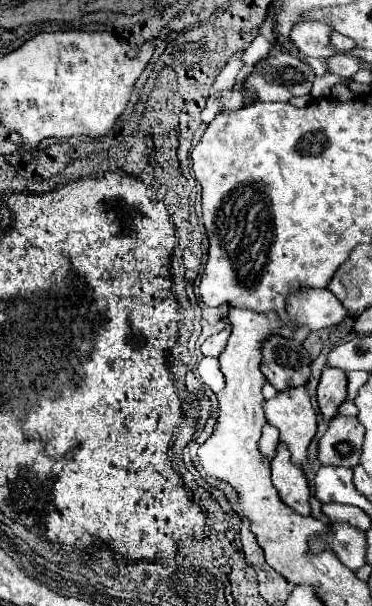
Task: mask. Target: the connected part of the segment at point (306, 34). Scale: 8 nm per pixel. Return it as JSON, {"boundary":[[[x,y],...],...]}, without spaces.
{"boundary":[[[323,21],[302,22],[296,24],[290,32],[292,42],[304,56],[316,56],[316,58],[326,58],[334,56],[336,52],[330,48],[330,35],[334,30]]]}

